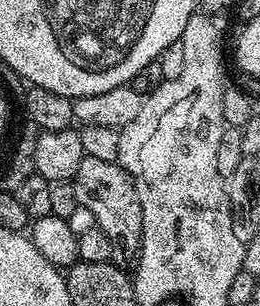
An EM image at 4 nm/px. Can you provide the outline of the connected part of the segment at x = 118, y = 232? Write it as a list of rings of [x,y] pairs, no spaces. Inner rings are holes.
[[[85,156],[73,178],[74,197],[79,207],[92,214],[95,227],[107,234],[112,242],[113,261],[123,262],[137,255],[143,236],[143,211],[134,180],[117,161],[105,162],[100,158]]]

